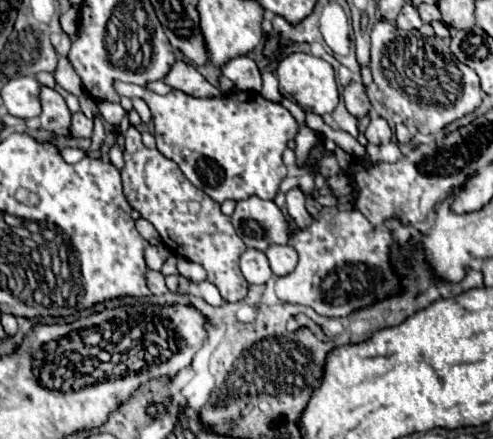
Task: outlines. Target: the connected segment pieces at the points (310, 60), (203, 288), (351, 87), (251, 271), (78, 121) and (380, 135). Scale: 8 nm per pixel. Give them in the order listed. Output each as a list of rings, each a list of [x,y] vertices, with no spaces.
[[[292,53],[288,57],[284,57],[276,69],[276,77],[280,83],[280,91],[282,95],[286,93],[292,101],[296,101],[300,107],[316,113],[316,115],[326,115],[332,113],[340,101],[338,95],[338,87],[334,81],[334,71],[332,65],[326,63],[324,59],[318,59],[314,55],[306,55],[306,53]]]
[[[208,280],[203,281],[203,284],[198,284],[198,290],[208,304],[220,306],[224,303],[217,287]]]
[[[348,83],[342,91],[342,97],[346,101],[346,109],[354,115],[354,117],[364,117],[372,105],[366,97],[366,89],[362,83]]]
[[[246,249],[242,253],[240,269],[242,269],[244,279],[250,285],[264,285],[272,277],[272,271],[270,271],[270,265],[266,261],[266,255],[262,251],[258,251],[258,249]]]
[[[82,111],[72,115],[72,125],[70,125],[70,137],[82,139],[92,135],[92,119],[88,119]]]
[[[372,115],[372,121],[370,121],[368,129],[364,131],[364,135],[370,143],[380,145],[380,143],[388,143],[392,139],[392,129],[386,123],[386,119],[382,119],[380,115]]]

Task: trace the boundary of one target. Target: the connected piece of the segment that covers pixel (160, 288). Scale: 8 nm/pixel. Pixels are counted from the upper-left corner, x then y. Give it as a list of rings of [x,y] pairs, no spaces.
[[[146,271],[146,283],[154,295],[162,295],[168,291],[168,287],[164,285],[164,275],[160,271]]]

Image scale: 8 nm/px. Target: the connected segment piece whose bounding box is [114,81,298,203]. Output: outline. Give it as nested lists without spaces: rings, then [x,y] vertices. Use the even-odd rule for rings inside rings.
[[[114,81],[114,89],[118,95],[138,95],[148,103],[156,125],[158,151],[172,159],[186,179],[216,203],[224,203],[226,199],[240,201],[250,195],[258,195],[260,199],[276,197],[278,185],[286,177],[282,151],[298,131],[298,123],[280,103],[272,103],[260,93],[250,91],[196,99],[176,89],[158,95],[122,81]]]

